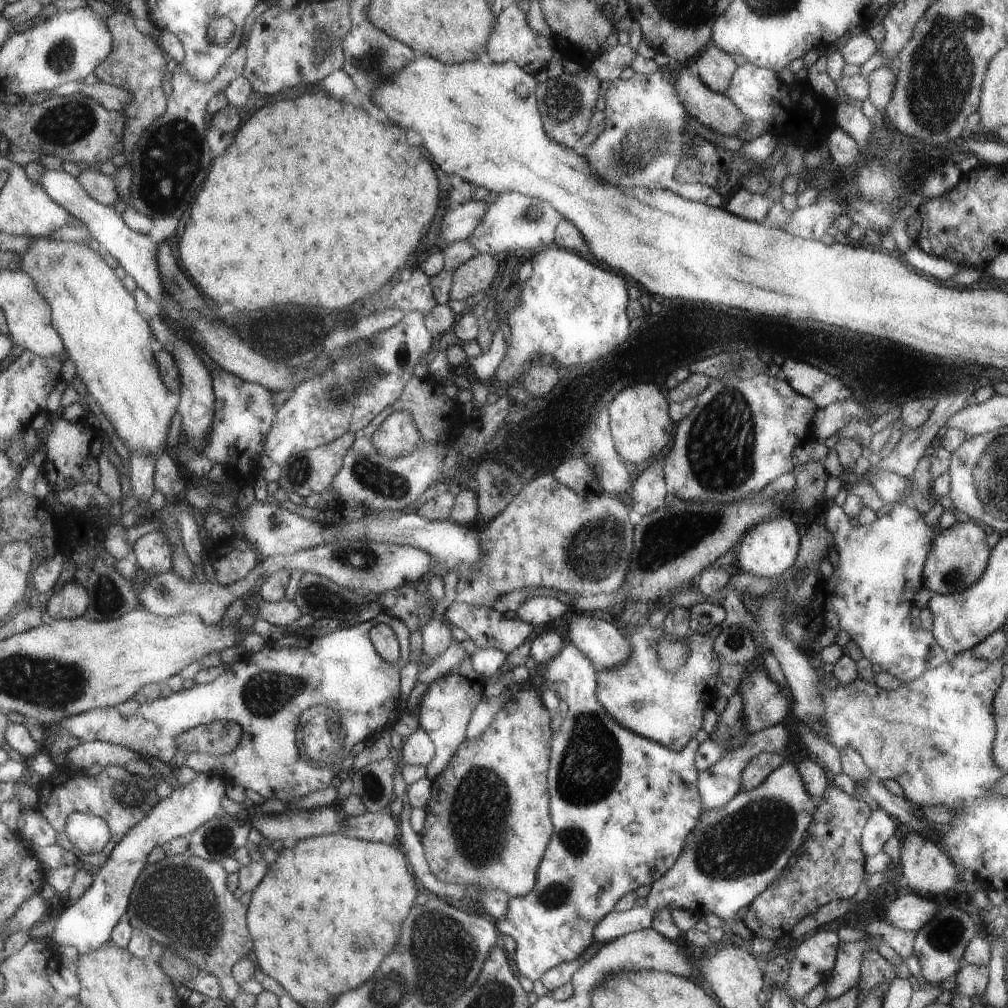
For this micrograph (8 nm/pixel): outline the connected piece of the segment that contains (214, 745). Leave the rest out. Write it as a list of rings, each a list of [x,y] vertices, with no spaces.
[[[215,721],[193,727],[177,738],[178,750],[192,754],[219,755],[237,750],[243,727],[235,721]]]

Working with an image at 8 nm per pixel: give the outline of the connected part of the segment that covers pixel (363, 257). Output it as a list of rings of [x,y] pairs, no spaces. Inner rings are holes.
[[[303,94],[299,98],[279,100],[261,108],[253,114],[237,132],[237,140],[213,162],[211,172],[205,180],[201,194],[195,200],[191,210],[191,222],[183,232],[179,254],[183,266],[187,268],[193,282],[203,288],[205,296],[215,302],[231,302],[239,310],[261,310],[273,304],[307,304],[327,310],[343,310],[363,298],[365,294],[375,294],[385,286],[401,266],[411,258],[423,236],[427,234],[437,210],[439,210],[439,178],[431,162],[423,156],[421,148],[415,148],[407,142],[401,128],[393,124],[383,124],[377,118],[369,116],[365,110],[355,108],[347,102],[339,102],[331,96]]]

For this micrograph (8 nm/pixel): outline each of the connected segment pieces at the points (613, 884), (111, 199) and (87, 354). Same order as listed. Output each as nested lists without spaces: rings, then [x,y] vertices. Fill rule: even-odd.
[[[569,642],[558,652],[554,658],[545,662],[539,662],[539,668],[543,672],[543,677],[551,680],[557,685],[558,694],[567,704],[567,712],[562,718],[559,730],[553,734],[551,738],[551,750],[549,750],[549,770],[547,770],[547,794],[549,794],[549,818],[551,818],[552,833],[547,846],[545,846],[545,856],[541,858],[539,866],[535,872],[535,882],[533,888],[529,890],[528,894],[523,896],[515,896],[515,898],[508,898],[507,910],[505,916],[495,920],[494,926],[498,935],[507,935],[514,940],[515,948],[511,956],[513,968],[517,972],[517,976],[527,978],[531,982],[535,982],[544,972],[550,968],[557,966],[563,962],[569,962],[573,959],[579,958],[579,955],[586,950],[586,948],[593,942],[593,928],[597,926],[597,922],[601,920],[612,908],[617,904],[617,901],[623,894],[635,891],[639,886],[644,884],[651,884],[655,882],[670,866],[677,860],[685,837],[695,822],[701,816],[703,806],[697,794],[697,774],[695,766],[693,766],[693,758],[695,758],[697,741],[691,739],[683,749],[675,752],[670,748],[665,748],[657,742],[643,738],[622,726],[619,726],[595,700],[595,672],[596,670],[591,666],[591,662]]]
[[[84,168],[78,176],[81,186],[97,201],[109,206],[117,204],[119,191],[114,178],[103,174],[99,169]]]
[[[46,235],[35,237],[31,248],[21,257],[20,268],[33,278],[39,294],[48,300],[52,307],[53,326],[61,330],[61,338],[65,338],[67,354],[77,366],[79,379],[87,394],[92,396],[110,421],[128,452],[145,452],[157,457],[167,444],[169,426],[180,406],[181,393],[169,390],[161,380],[156,357],[159,345],[148,319],[137,310],[133,293],[125,288],[123,280],[117,278],[115,270],[99,252],[80,241],[59,240]]]

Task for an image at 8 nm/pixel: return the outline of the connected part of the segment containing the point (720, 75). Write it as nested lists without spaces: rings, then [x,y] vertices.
[[[709,43],[697,56],[694,62],[690,62],[688,65],[698,76],[698,80],[701,80],[709,90],[715,92],[725,92],[725,88],[729,86],[729,78],[731,74],[735,72],[735,62],[733,61],[733,55],[719,50],[713,43]]]

